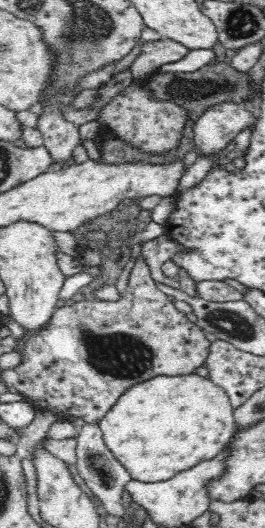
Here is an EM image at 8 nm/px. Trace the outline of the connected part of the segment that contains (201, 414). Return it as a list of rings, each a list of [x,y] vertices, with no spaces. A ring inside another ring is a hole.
[[[195,372],[180,376],[156,376],[146,382],[131,386],[119,397],[118,402],[106,413],[106,416],[102,418],[98,425],[102,431],[105,445],[112,451],[116,460],[126,469],[126,473],[130,475],[130,479],[136,480],[137,482],[162,482],[169,480],[176,474],[185,472],[188,468],[198,466],[198,462],[212,460],[214,456],[218,456],[218,454],[223,452],[228,440],[233,437],[233,432],[237,429],[234,408],[226,391],[216,386],[207,376],[198,376]]]

